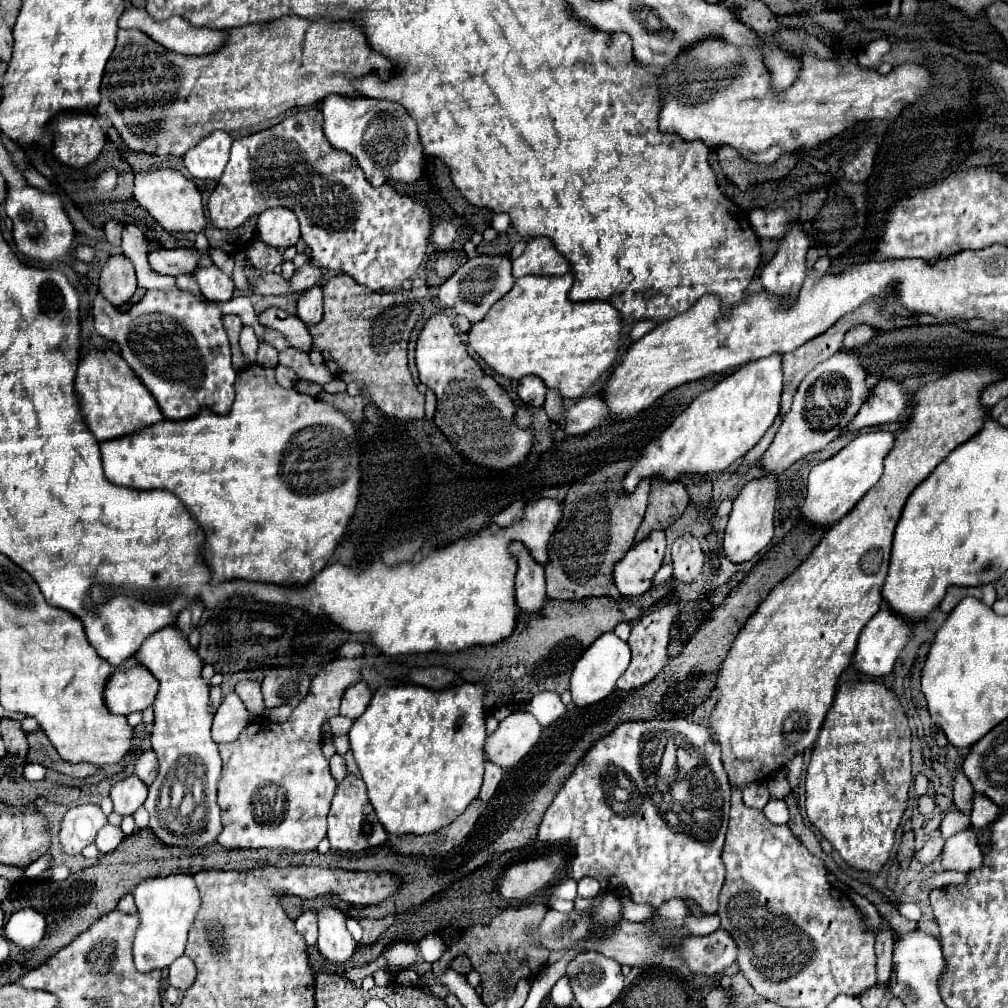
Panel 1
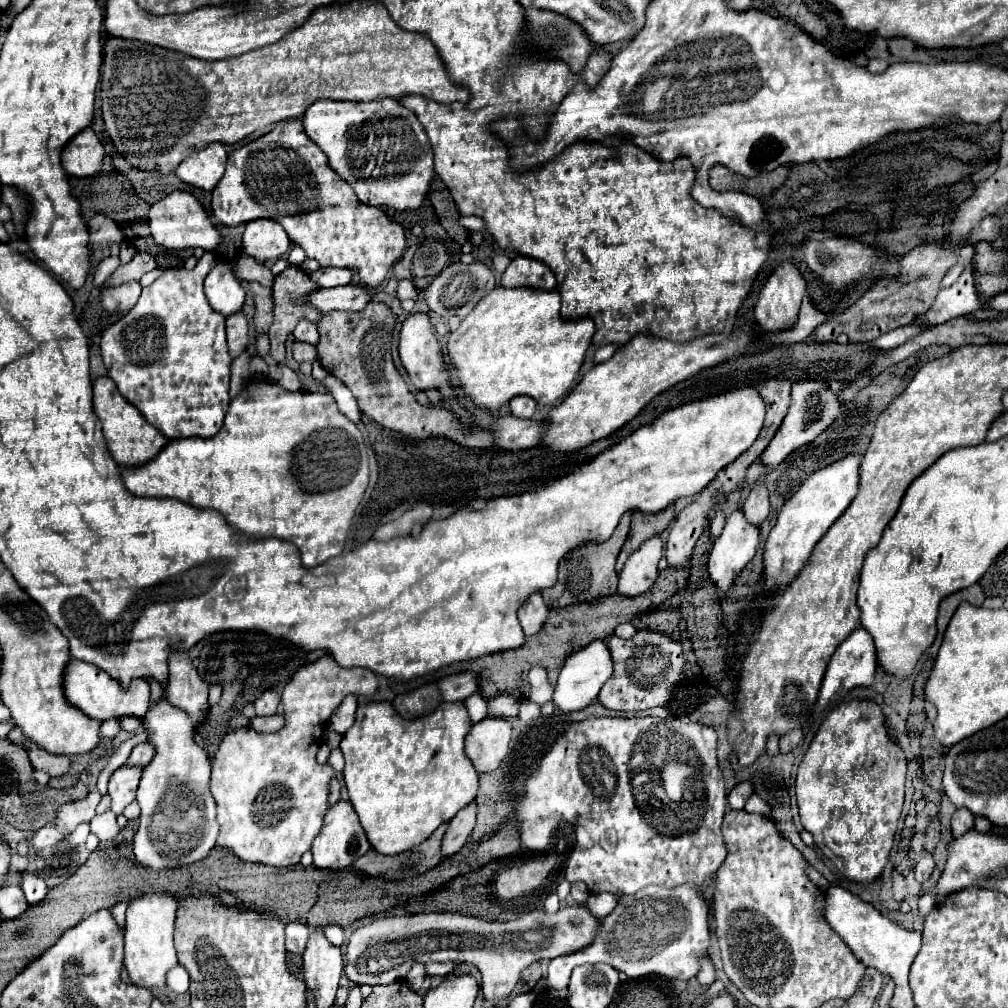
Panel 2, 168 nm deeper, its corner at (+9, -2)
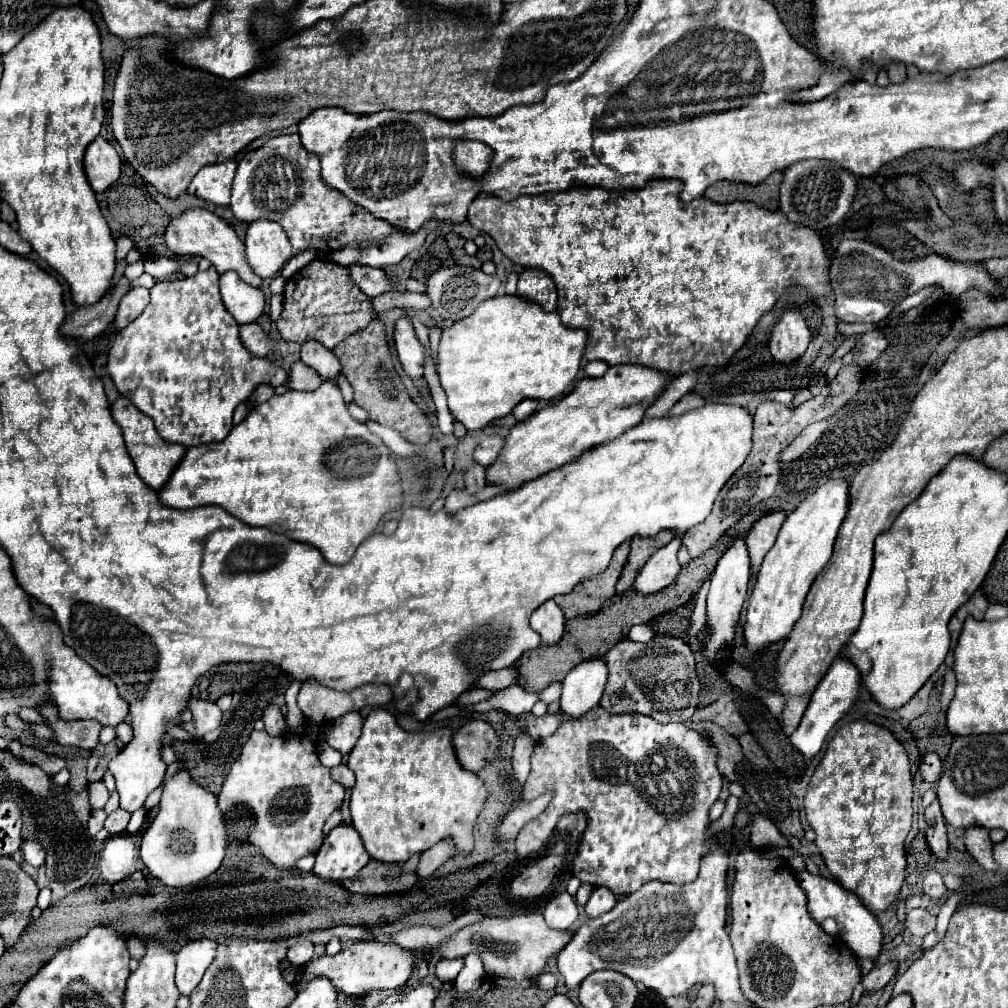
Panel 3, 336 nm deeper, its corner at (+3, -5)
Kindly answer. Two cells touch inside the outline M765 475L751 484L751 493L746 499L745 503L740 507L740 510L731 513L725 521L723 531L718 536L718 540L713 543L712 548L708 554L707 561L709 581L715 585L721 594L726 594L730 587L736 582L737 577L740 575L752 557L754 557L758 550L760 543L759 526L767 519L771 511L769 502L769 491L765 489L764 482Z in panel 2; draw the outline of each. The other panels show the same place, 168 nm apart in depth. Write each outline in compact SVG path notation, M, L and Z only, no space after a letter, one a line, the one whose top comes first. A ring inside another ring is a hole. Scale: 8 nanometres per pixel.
M765 475L751 484L751 493L745 503L740 507L744 517L752 526L759 527L769 516L771 505L769 491L765 489Z
M741 509L736 510L736 512L731 513L727 517L723 531L718 536L718 540L713 543L707 561L709 581L715 585L717 590L720 590L721 594L728 592L730 587L736 582L742 569L752 561L752 557L754 557L759 548L760 537L759 527L752 526L752 524L748 523Z

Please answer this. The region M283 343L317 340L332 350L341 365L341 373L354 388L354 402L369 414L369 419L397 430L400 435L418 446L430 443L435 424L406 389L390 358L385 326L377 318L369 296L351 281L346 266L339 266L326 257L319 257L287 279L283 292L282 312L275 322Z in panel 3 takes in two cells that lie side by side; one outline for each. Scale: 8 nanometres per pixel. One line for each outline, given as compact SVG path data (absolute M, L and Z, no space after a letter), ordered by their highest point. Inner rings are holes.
M319 257L287 279L282 312L275 324L285 344L298 343L301 346L305 340L311 339L333 350L342 340L376 318L369 296L351 281L347 267Z
M376 318L362 330L342 340L332 352L340 361L341 373L354 388L354 402L368 412L369 419L397 430L411 444L425 446L435 438L432 434L432 426L435 431L435 424L433 420L430 424L428 419L432 419L431 416L426 415L410 397L402 378L394 370L384 327L382 320Z

